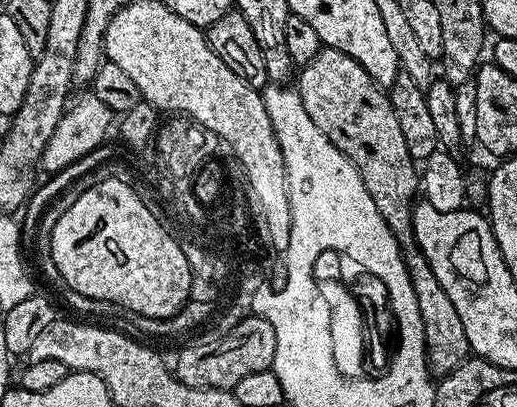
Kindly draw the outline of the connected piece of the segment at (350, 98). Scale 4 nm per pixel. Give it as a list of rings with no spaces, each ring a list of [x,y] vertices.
[[[331,46],[312,56],[309,64],[297,71],[296,82],[297,78],[296,89],[304,104],[304,112],[312,116],[312,124],[320,128],[322,136],[332,146],[340,148],[340,152],[358,169],[364,188],[368,188],[368,196],[372,196],[380,216],[384,216],[394,239],[402,248],[402,258],[406,261],[406,271],[412,280],[424,324],[426,362],[430,365],[431,375],[451,374],[461,362],[471,357],[472,351],[468,336],[464,336],[464,323],[460,321],[452,300],[448,300],[444,288],[440,288],[436,276],[432,276],[432,268],[428,268],[428,262],[414,243],[410,216],[420,194],[420,174],[400,132],[389,93],[378,86],[372,76],[364,72],[362,65],[352,60],[352,56]]]

